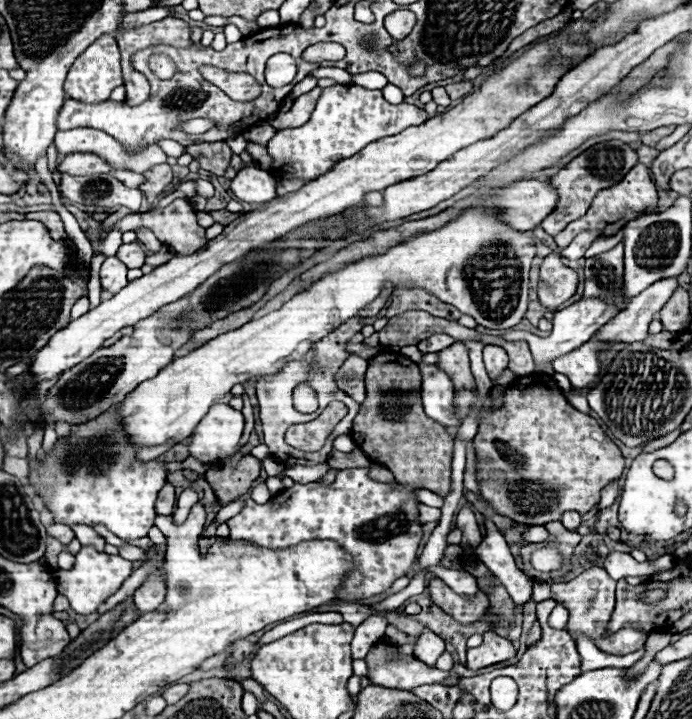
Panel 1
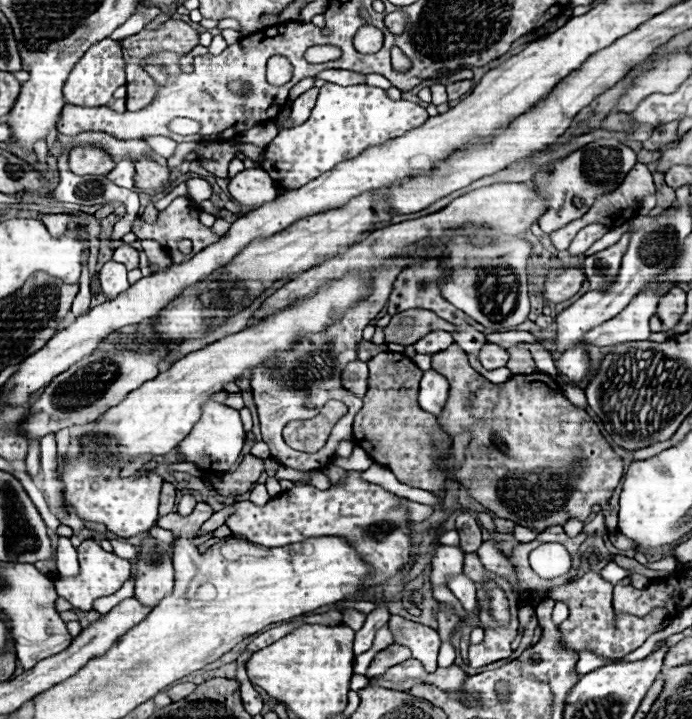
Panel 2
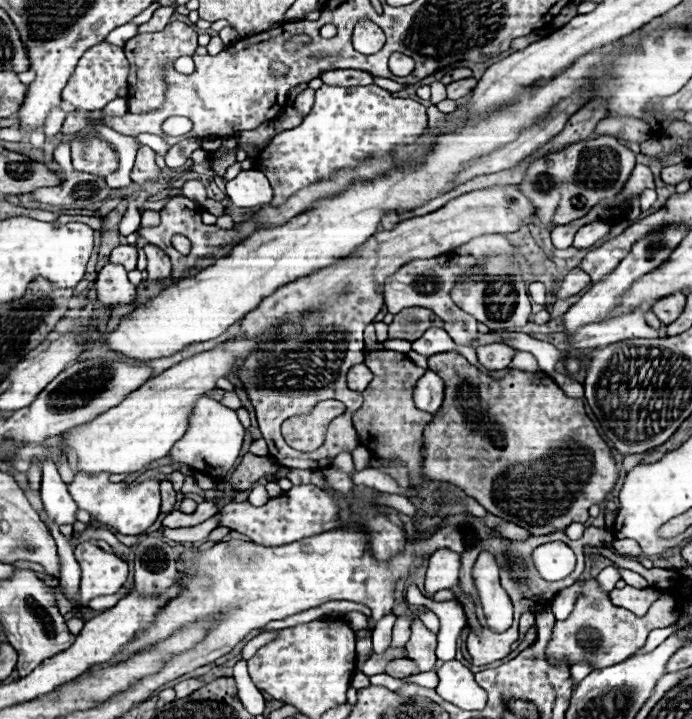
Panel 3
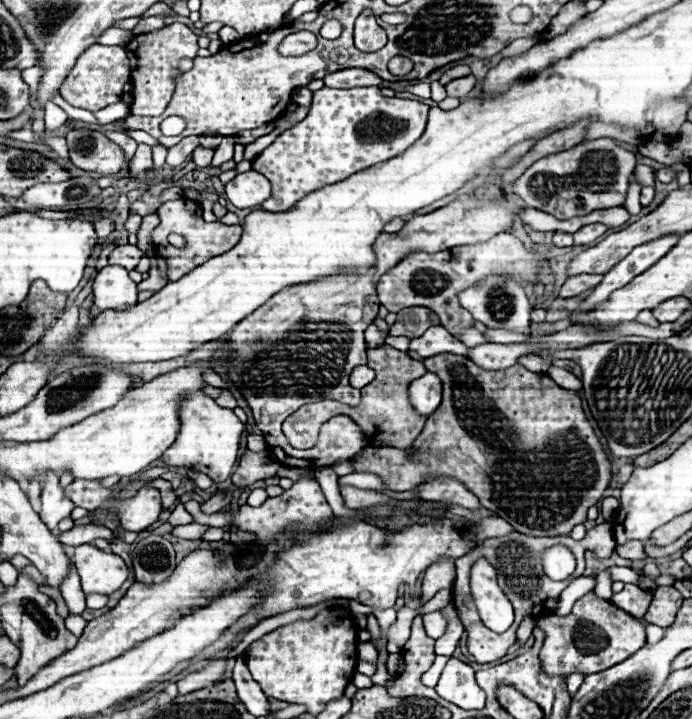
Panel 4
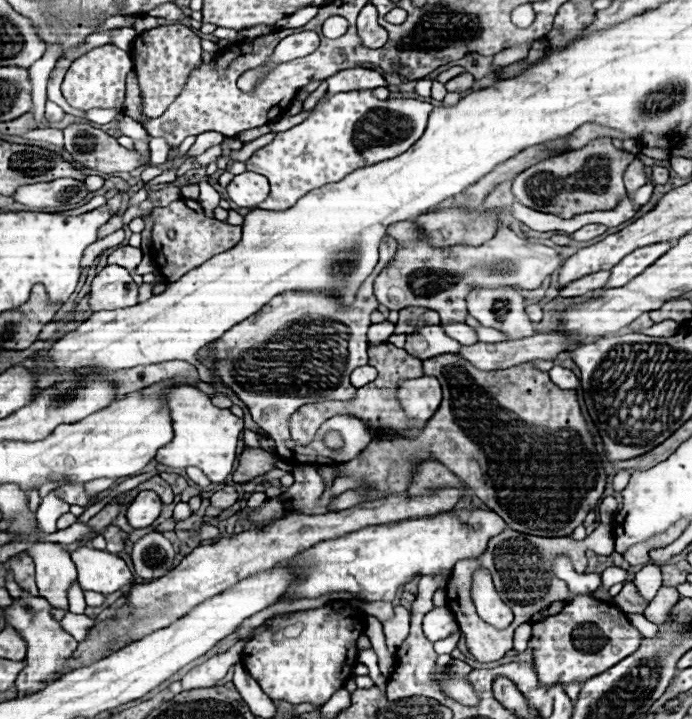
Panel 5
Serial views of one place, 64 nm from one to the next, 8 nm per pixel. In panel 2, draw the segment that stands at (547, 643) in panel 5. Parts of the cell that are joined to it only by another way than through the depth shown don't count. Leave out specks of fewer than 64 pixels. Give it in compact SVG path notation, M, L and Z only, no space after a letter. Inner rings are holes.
M588 572L582 578L572 580L566 586L558 586L550 590L552 600L566 602L570 606L570 616L558 626L560 630L560 644L564 648L574 650L580 654L582 650L590 650L602 658L608 658L610 662L624 658L626 654L634 652L644 644L644 640L654 634L656 630L662 630L670 624L672 616L668 616L666 608L654 608L646 618L636 618L630 614L618 616L612 608L612 584L602 580L600 574Z

